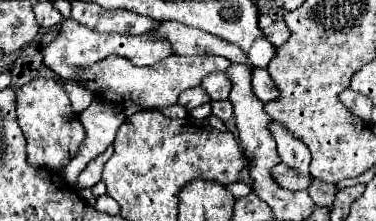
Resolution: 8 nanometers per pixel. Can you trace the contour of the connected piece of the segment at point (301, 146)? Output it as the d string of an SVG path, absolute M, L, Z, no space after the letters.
M271 123L269 129L273 131L273 139L277 143L277 153L283 159L283 163L299 175L309 175L311 153L305 147L305 143L295 139L285 127L279 127L279 123Z

